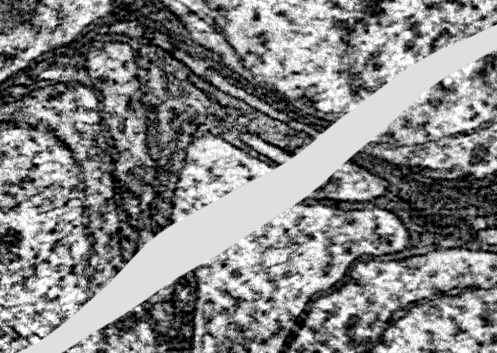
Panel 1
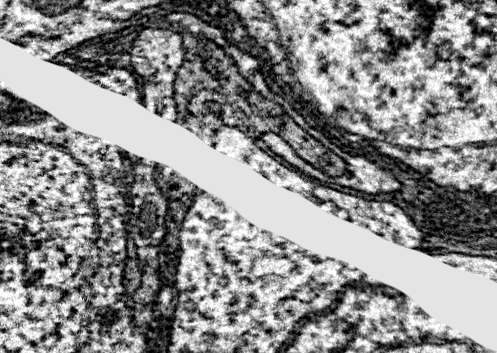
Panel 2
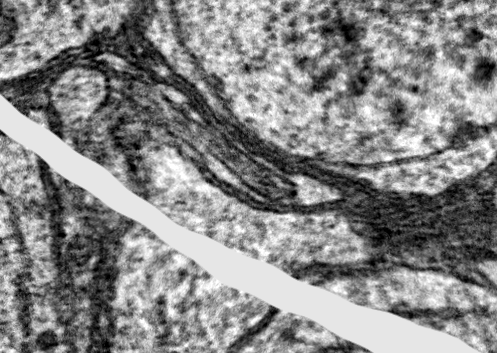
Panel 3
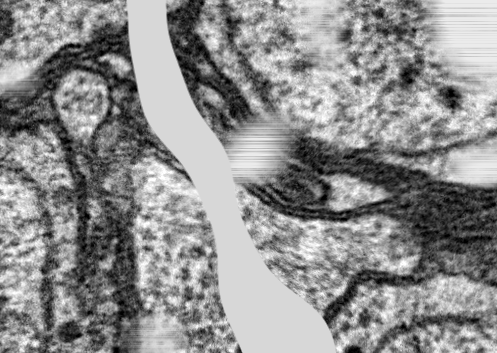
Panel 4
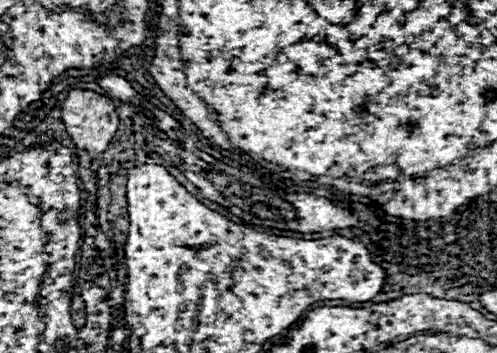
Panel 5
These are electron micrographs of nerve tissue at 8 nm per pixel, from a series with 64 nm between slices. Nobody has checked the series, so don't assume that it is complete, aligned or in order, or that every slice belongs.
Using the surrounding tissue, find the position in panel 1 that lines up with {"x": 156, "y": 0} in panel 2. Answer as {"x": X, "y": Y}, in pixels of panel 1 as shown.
{"x": 101, "y": 11}

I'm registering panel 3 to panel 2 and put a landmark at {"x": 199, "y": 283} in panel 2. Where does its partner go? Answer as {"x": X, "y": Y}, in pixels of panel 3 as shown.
{"x": 136, "y": 309}

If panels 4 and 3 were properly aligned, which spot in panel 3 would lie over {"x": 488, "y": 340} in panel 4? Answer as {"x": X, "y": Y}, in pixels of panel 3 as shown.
{"x": 474, "y": 336}

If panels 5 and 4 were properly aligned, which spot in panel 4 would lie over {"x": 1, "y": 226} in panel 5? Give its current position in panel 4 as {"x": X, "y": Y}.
{"x": 0, "y": 208}

